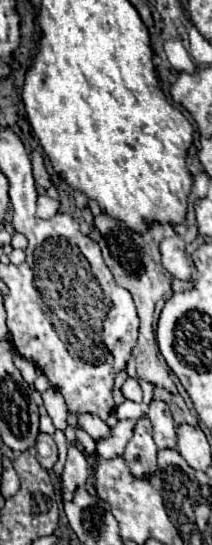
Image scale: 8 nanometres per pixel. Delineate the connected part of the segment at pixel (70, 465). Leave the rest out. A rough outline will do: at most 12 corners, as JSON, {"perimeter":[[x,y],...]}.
{"perimeter":[[68,445],[62,473],[62,495],[72,499],[88,479],[88,461],[82,449]]}

